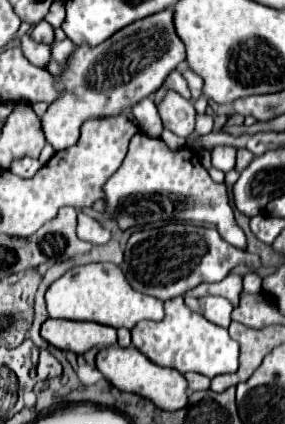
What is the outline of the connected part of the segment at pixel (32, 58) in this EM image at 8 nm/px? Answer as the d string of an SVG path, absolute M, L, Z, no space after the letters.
M24 35L22 39L22 51L26 55L26 59L36 65L36 67L46 67L50 61L52 61L52 55L50 55L50 45L42 45L42 43L36 43L30 39L30 35Z

